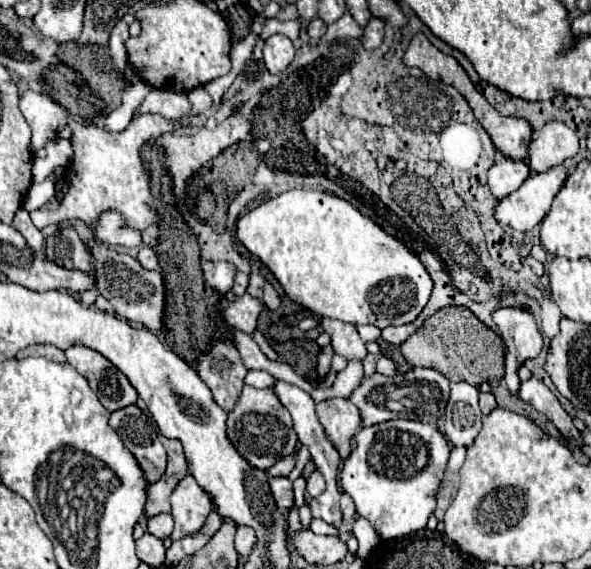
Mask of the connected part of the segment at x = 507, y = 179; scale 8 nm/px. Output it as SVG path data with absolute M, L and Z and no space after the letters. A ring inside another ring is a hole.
M503 158L489 170L489 188L497 200L503 200L511 192L515 192L527 180L527 176L529 176L527 162Z

